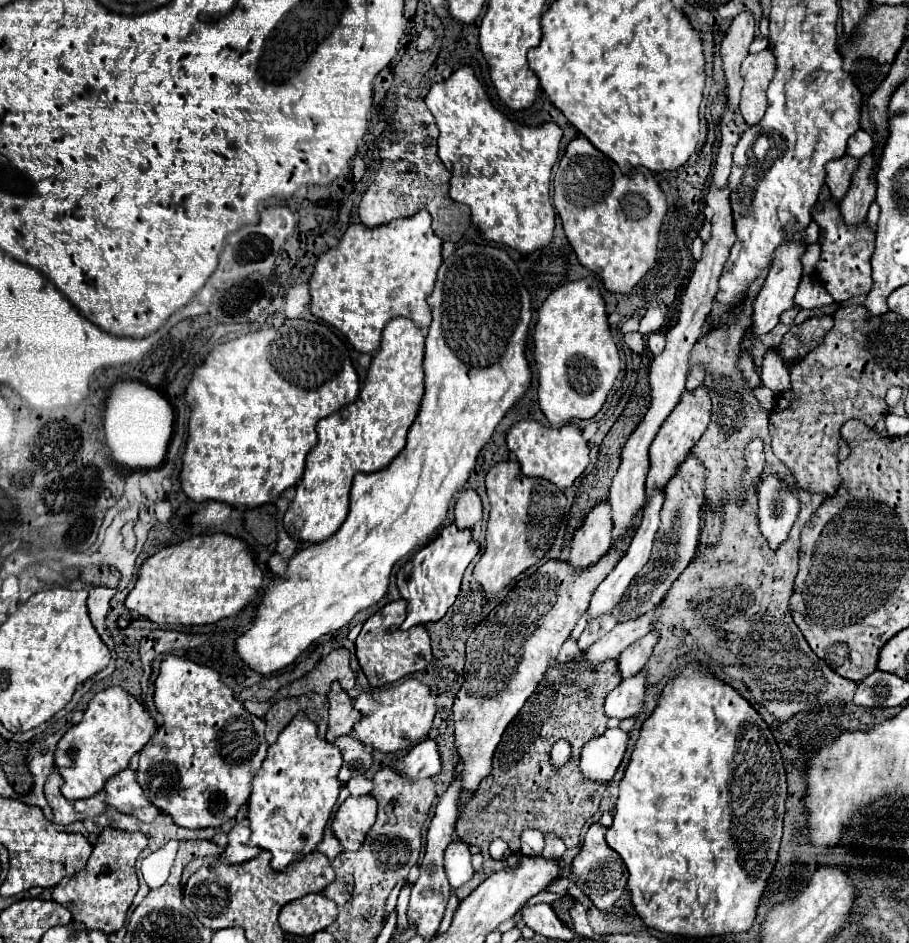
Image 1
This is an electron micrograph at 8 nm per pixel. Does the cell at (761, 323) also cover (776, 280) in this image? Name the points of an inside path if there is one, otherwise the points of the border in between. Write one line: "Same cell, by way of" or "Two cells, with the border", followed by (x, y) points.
Same cell, by way of (763, 321)

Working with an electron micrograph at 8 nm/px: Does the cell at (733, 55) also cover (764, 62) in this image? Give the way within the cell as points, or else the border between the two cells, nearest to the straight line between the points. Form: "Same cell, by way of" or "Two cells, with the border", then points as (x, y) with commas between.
Two cells, with the border (740, 113), (740, 100), (742, 95), (742, 88), (744, 85), (743, 76), (741, 75), (741, 67), (743, 61), (750, 54)

